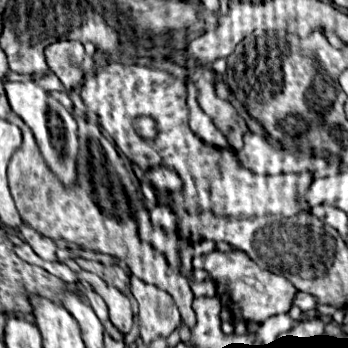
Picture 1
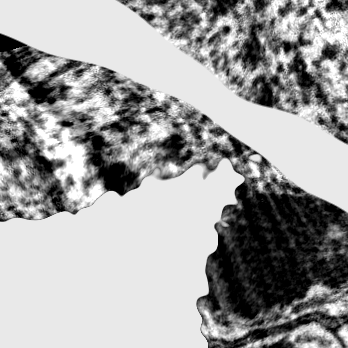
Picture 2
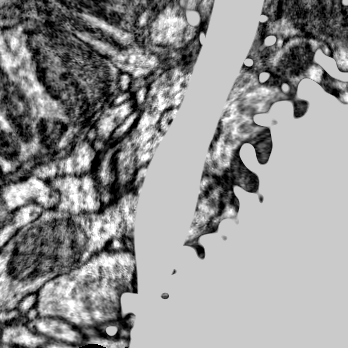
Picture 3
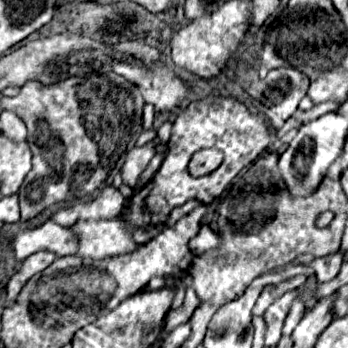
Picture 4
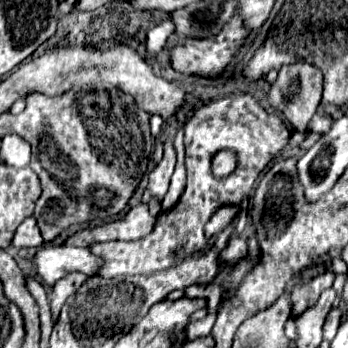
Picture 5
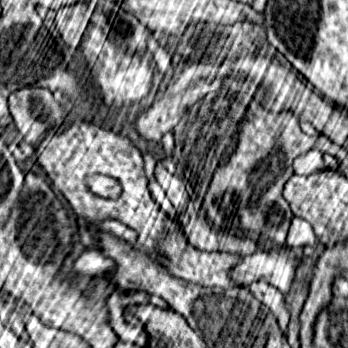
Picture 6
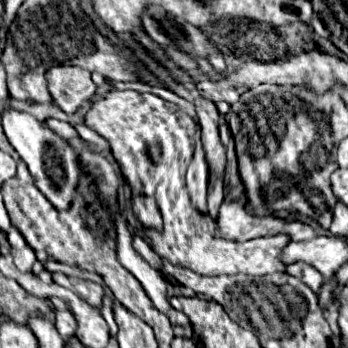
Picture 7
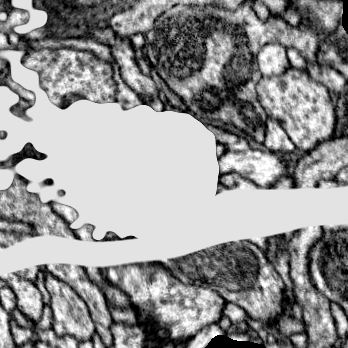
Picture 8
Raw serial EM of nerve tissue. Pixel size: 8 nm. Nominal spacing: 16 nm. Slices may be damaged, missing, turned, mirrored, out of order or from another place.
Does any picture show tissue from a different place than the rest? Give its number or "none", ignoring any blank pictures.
2

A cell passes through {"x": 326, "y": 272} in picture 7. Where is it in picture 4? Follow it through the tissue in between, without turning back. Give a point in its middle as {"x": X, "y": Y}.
{"x": 48, "y": 238}

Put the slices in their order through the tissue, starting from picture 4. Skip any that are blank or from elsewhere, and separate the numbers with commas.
4, 3, 6, 5, 1, 8, 7

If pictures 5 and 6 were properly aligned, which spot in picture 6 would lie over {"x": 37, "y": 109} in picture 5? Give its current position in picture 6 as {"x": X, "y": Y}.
{"x": 287, "y": 126}

